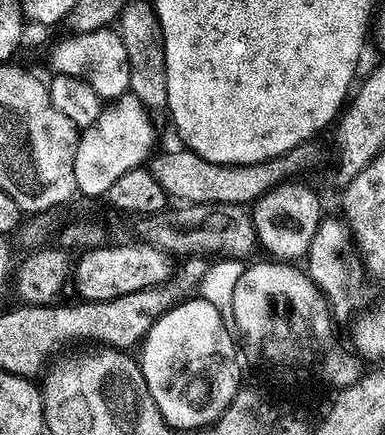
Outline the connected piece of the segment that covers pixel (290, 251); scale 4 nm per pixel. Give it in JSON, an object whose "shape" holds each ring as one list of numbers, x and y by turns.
{"shape":[[285,182,251,205,252,221,259,247,280,262,296,262,307,257,308,247,318,230,322,213,316,192,304,182]]}

